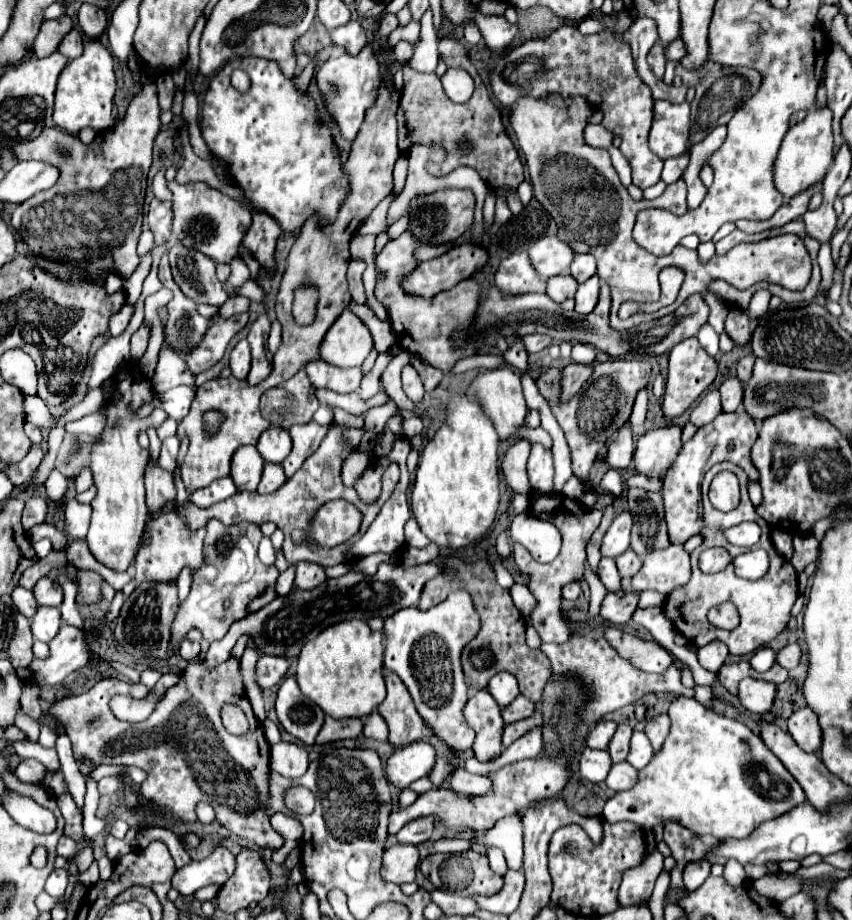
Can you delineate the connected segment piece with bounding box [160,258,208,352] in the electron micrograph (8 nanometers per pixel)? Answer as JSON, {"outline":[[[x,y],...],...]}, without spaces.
{"outline":[[[166,258],[160,262],[160,280],[174,292],[174,298],[168,302],[168,342],[178,350],[188,352],[206,334],[208,318],[202,318],[196,312],[196,304],[180,292],[180,288],[172,280]]]}

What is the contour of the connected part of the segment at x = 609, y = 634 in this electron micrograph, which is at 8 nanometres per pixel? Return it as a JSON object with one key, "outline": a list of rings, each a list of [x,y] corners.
{"outline":[[[604,628],[604,638],[620,652],[620,656],[632,660],[640,670],[664,674],[674,662],[672,654],[660,644],[646,642],[632,634],[624,634],[618,628]]]}

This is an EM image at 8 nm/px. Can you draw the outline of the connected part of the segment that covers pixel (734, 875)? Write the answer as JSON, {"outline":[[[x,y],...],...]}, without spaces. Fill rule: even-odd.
{"outline":[[[728,860],[728,862],[726,862],[722,878],[724,878],[730,886],[740,886],[740,884],[744,884],[744,882],[748,880],[748,878],[746,878],[746,872],[744,872],[744,866],[740,866],[740,862],[736,862],[736,860]]]}

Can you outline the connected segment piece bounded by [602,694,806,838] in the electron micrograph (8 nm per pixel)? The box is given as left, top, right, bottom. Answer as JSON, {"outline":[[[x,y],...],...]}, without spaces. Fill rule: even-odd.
{"outline":[[[682,694],[672,698],[668,716],[672,720],[672,728],[664,748],[654,754],[652,762],[644,770],[640,770],[640,782],[632,790],[616,792],[606,802],[602,816],[608,818],[608,822],[630,820],[642,824],[646,830],[660,822],[680,822],[696,834],[712,834],[716,838],[744,838],[762,822],[774,820],[806,802],[802,786],[772,754],[772,750],[768,750],[764,740],[746,724],[718,716],[706,710],[694,698],[686,698]],[[756,770],[764,770],[766,776],[758,778]]]}

